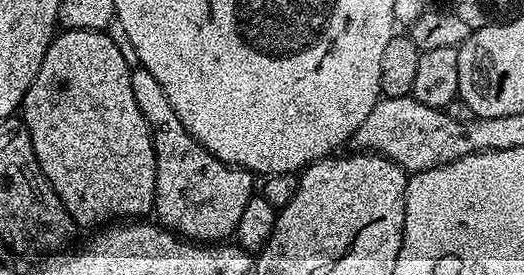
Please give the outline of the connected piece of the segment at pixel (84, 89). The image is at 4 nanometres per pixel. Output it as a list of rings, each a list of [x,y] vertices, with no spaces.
[[[61,30],[46,49],[46,53],[42,57],[42,65],[38,65],[38,73],[34,77],[30,89],[24,94],[22,122],[30,133],[30,141],[34,145],[34,157],[38,161],[46,181],[68,210],[68,216],[72,218],[72,222],[77,228],[92,227],[91,229],[96,229],[101,225],[111,224],[113,221],[127,220],[129,217],[148,217],[153,214],[156,206],[156,154],[152,148],[152,129],[149,127],[146,117],[142,117],[142,109],[138,109],[138,101],[134,101],[134,89],[130,89],[133,68],[128,67],[129,56],[126,54],[125,48],[121,47],[104,31]]]

